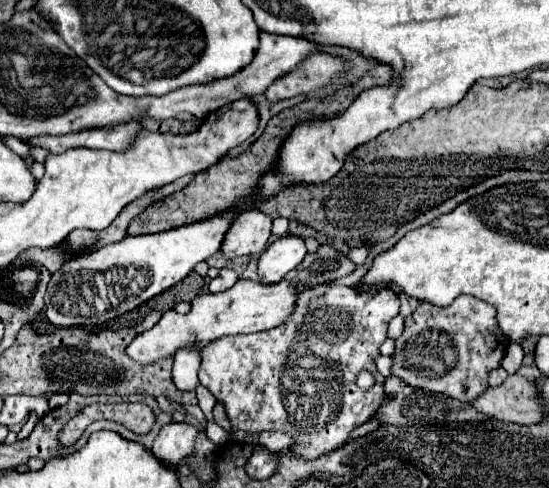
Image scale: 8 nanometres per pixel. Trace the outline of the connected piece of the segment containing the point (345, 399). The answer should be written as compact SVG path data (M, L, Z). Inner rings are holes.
M318 284L300 292L294 306L294 314L286 324L256 334L224 336L206 344L200 350L202 364L198 380L208 388L218 402L226 406L226 414L232 422L232 430L262 432L262 430L286 430L296 438L294 452L302 458L318 458L326 452L340 448L350 432L368 422L384 400L384 376L374 366L380 344L386 340L388 322L398 314L400 302L392 288L358 290L338 284ZM368 370L374 376L374 386L366 394L356 386L356 376Z

